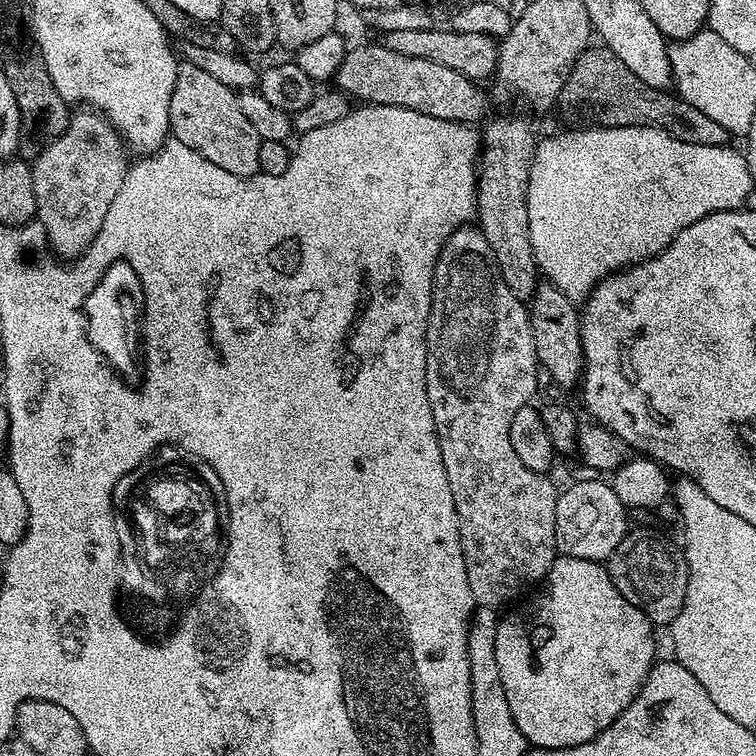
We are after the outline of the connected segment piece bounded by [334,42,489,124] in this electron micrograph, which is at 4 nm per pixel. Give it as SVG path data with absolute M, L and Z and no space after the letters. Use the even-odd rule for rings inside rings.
M380 42L368 44L365 48L349 47L344 53L342 66L338 66L334 84L345 96L360 98L365 105L402 106L404 109L418 110L430 118L451 120L458 124L483 121L489 115L488 100L477 81L469 80L458 70L438 66L438 62L406 58L385 48Z

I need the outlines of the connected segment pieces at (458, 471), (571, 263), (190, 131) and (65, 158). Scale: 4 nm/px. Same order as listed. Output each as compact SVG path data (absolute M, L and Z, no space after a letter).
M461 226L455 228L448 236L448 240L442 246L440 251L440 257L436 263L436 269L434 270L434 282L432 283L432 309L430 310L430 318L428 319L428 329L426 330L426 342L428 343L428 353L426 354L426 394L430 398L432 403L432 413L434 414L434 426L436 427L436 433L438 434L438 442L440 443L440 449L442 450L442 462L444 463L444 469L446 470L446 478L450 482L450 494L454 498L454 510L458 514L458 522L460 523L460 544L464 548L464 561L466 562L466 570L468 571L468 585L470 586L470 594L472 595L473 601L477 605L484 605L493 609L499 609L499 604L504 604L507 600L512 600L516 595L519 594L523 588L528 588L539 585L543 581L544 577L548 575L548 571L551 570L552 564L556 561L556 527L554 526L554 518L556 517L556 497L558 495L558 488L552 485L551 475L535 472L530 470L530 466L524 465L522 458L518 458L518 454L514 454L514 446L510 442L510 422L514 418L514 414L518 414L518 410L529 407L532 395L536 392L536 368L538 372L538 361L536 358L536 347L534 346L534 334L532 333L532 318L529 309L526 307L525 301L514 298L514 294L510 294L510 286L506 286L506 282L502 278L502 274L498 270L498 262L494 258L492 253L492 247L486 242L483 232L480 231L479 227L476 226Z
M655 126L647 128L584 128L581 132L568 132L565 136L552 136L549 140L541 139L537 143L536 151L532 153L532 160L528 170L528 229L532 253L536 259L537 269L542 273L547 283L553 284L566 298L573 302L587 300L592 289L606 276L619 272L625 266L639 264L660 255L671 244L674 237L684 228L690 227L696 220L708 216L711 212L726 212L736 210L754 191L754 178L750 174L748 164L744 160L743 151L732 149L732 146L702 146L701 144L687 144L685 140L674 138L670 133Z
M184 62L176 69L174 94L170 98L170 132L175 140L182 142L182 146L190 146L190 150L200 152L206 162L214 162L214 166L222 166L235 176L255 176L260 172L258 164L258 150L260 149L260 135L254 126L250 126L250 118L242 112L239 95L233 89L222 86L218 78L206 74L198 66Z
M80 110L69 119L67 126L59 136L49 139L48 145L40 152L36 164L31 165L34 182L34 198L36 199L36 216L38 223L44 227L48 242L57 257L76 256L88 251L90 242L102 230L102 222L106 218L106 210L110 210L110 202L114 202L114 194L122 186L130 167L129 149L123 136L117 132L107 116L95 110Z

